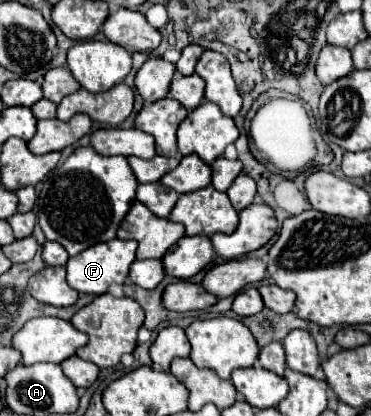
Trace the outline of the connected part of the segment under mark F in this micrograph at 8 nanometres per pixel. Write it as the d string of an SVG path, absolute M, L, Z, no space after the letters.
M119 238L89 246L87 250L69 258L67 284L71 288L75 288L77 292L87 292L87 294L95 294L95 296L105 294L113 282L117 282L117 284L125 282L125 278L129 274L129 266L135 260L135 250L137 250L135 240L119 240Z

